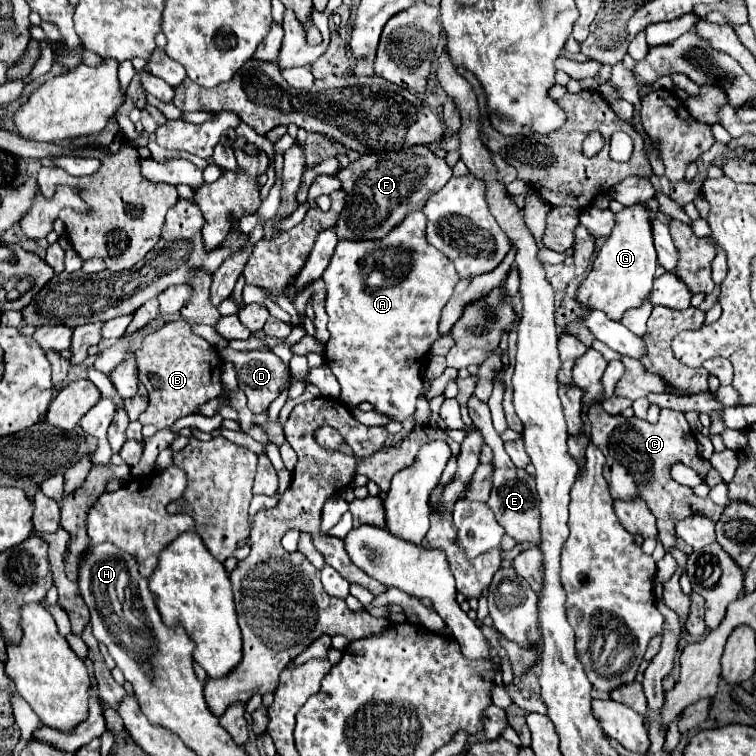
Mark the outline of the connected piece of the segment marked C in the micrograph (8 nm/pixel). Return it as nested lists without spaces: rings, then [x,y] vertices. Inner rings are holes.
[[[604,408],[600,412],[590,412],[588,418],[592,422],[592,442],[598,444],[598,448],[606,456],[604,470],[612,470],[614,464],[620,464],[628,472],[628,476],[636,484],[634,498],[644,500],[658,520],[658,532],[660,532],[662,546],[666,552],[677,547],[674,524],[678,520],[684,520],[686,516],[692,516],[692,514],[704,514],[712,518],[714,522],[720,518],[724,506],[714,504],[710,498],[704,500],[704,498],[694,496],[692,488],[682,486],[670,478],[670,468],[672,464],[678,464],[678,462],[686,464],[688,468],[700,475],[706,475],[712,468],[710,461],[698,454],[694,434],[684,418],[684,412],[674,412],[674,410],[664,408],[656,424],[650,424],[636,416],[634,418],[612,416]],[[616,430],[618,430],[618,438],[616,438]]]

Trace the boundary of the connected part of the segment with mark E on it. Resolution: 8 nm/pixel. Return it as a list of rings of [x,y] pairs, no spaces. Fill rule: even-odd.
[[[474,394],[468,400],[468,412],[472,422],[482,430],[486,444],[494,450],[494,460],[492,464],[496,466],[494,470],[494,488],[488,500],[488,506],[494,510],[498,524],[506,530],[508,536],[512,536],[520,544],[536,544],[540,542],[540,510],[536,510],[536,482],[534,476],[530,476],[526,470],[520,470],[518,466],[512,464],[504,450],[504,442],[500,434],[494,430],[492,420],[490,420],[490,408],[486,402],[480,402]]]

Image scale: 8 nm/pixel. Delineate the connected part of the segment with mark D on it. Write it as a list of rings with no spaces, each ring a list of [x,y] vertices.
[[[230,346],[220,350],[220,356],[224,362],[232,362],[236,368],[236,376],[238,376],[238,384],[244,390],[246,398],[248,398],[248,408],[254,414],[262,414],[268,410],[268,406],[280,396],[280,392],[290,386],[292,382],[292,372],[290,366],[286,362],[282,362],[274,352],[270,350],[254,350],[254,352],[238,352],[232,350]]]

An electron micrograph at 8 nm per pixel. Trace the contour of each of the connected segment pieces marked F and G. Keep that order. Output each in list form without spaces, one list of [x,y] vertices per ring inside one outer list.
[[[412,146],[400,152],[362,154],[342,168],[336,178],[346,192],[344,210],[336,222],[338,238],[380,240],[388,236],[406,214],[422,210],[424,202],[452,178],[452,168],[428,146]]]
[[[634,204],[616,214],[616,228],[610,238],[600,248],[590,274],[584,278],[576,290],[576,302],[584,310],[602,310],[612,320],[622,320],[622,314],[630,308],[640,308],[644,298],[652,292],[654,270],[656,270],[656,250],[652,244],[652,212]]]

